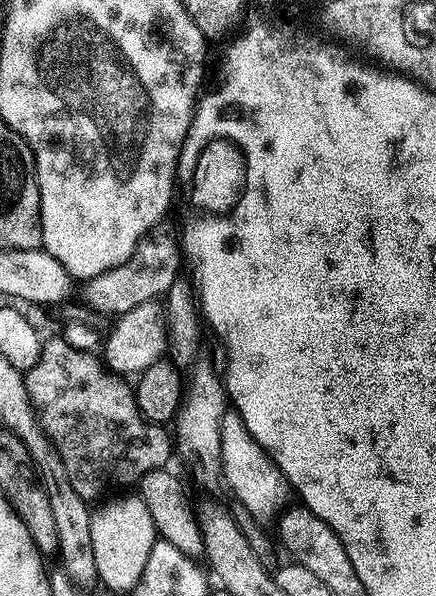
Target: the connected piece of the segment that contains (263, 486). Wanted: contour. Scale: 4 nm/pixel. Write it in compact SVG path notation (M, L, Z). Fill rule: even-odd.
M228 410L221 418L221 462L221 476L225 484L227 480L231 487L231 496L248 507L253 515L265 518L270 512L273 514L280 509L284 503L283 488L285 489L281 470L272 462L270 454L251 437L245 422L234 410Z

